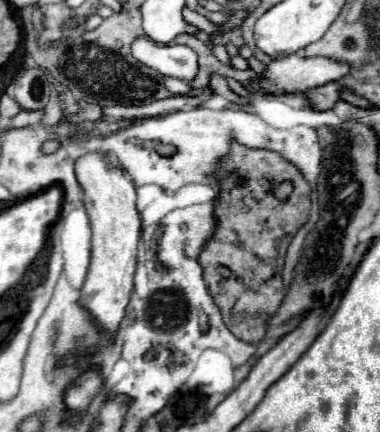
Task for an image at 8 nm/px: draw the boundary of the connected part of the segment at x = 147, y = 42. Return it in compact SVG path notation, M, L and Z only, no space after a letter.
M140 36L132 42L132 56L162 76L190 82L198 74L198 56L188 46L162 46L146 36Z

